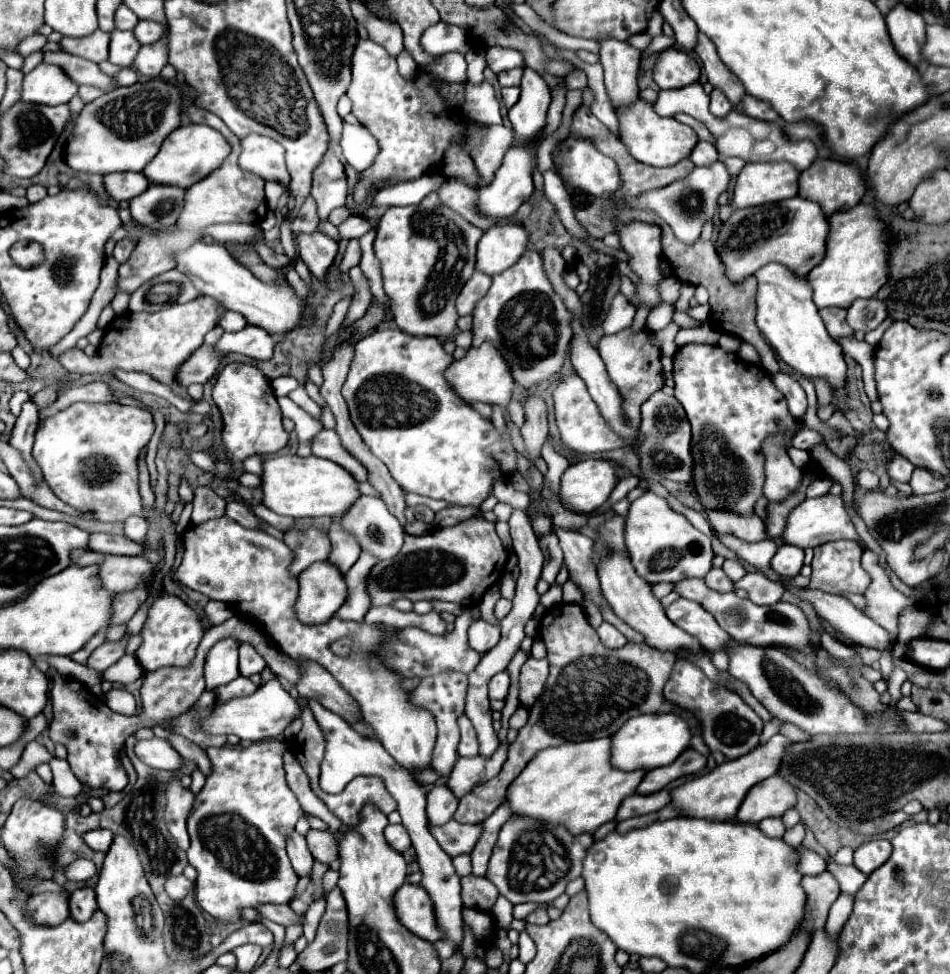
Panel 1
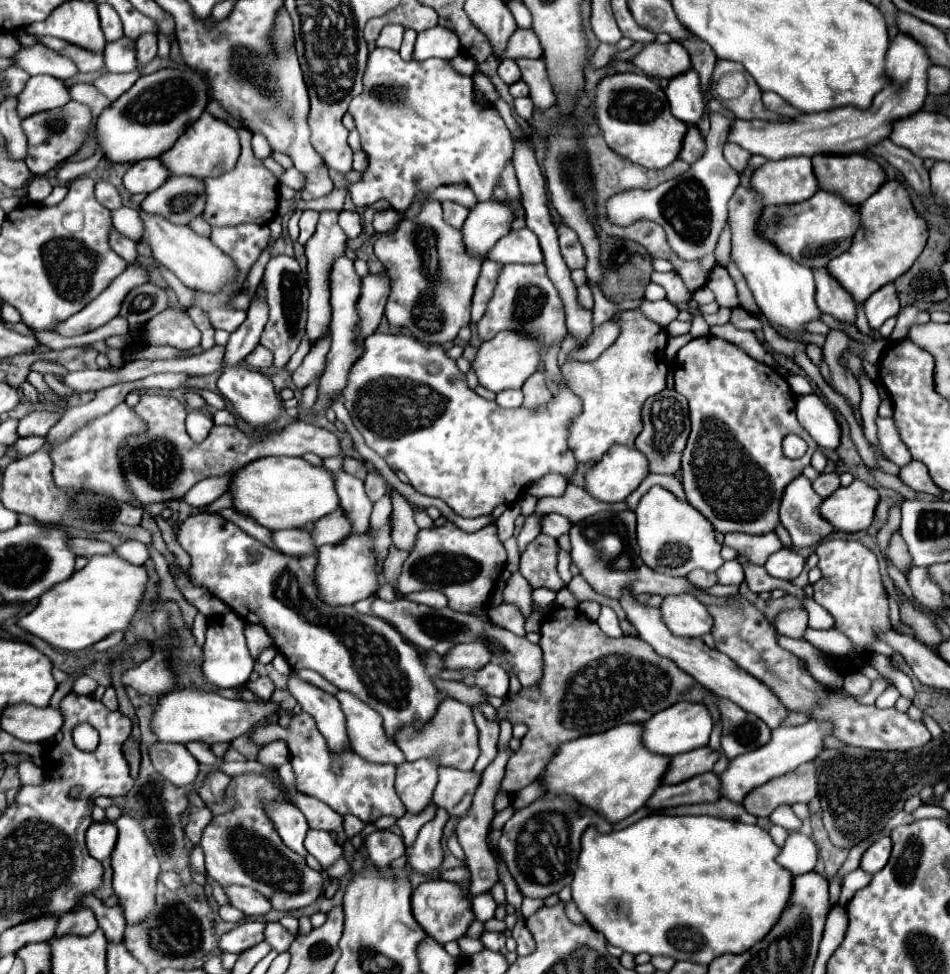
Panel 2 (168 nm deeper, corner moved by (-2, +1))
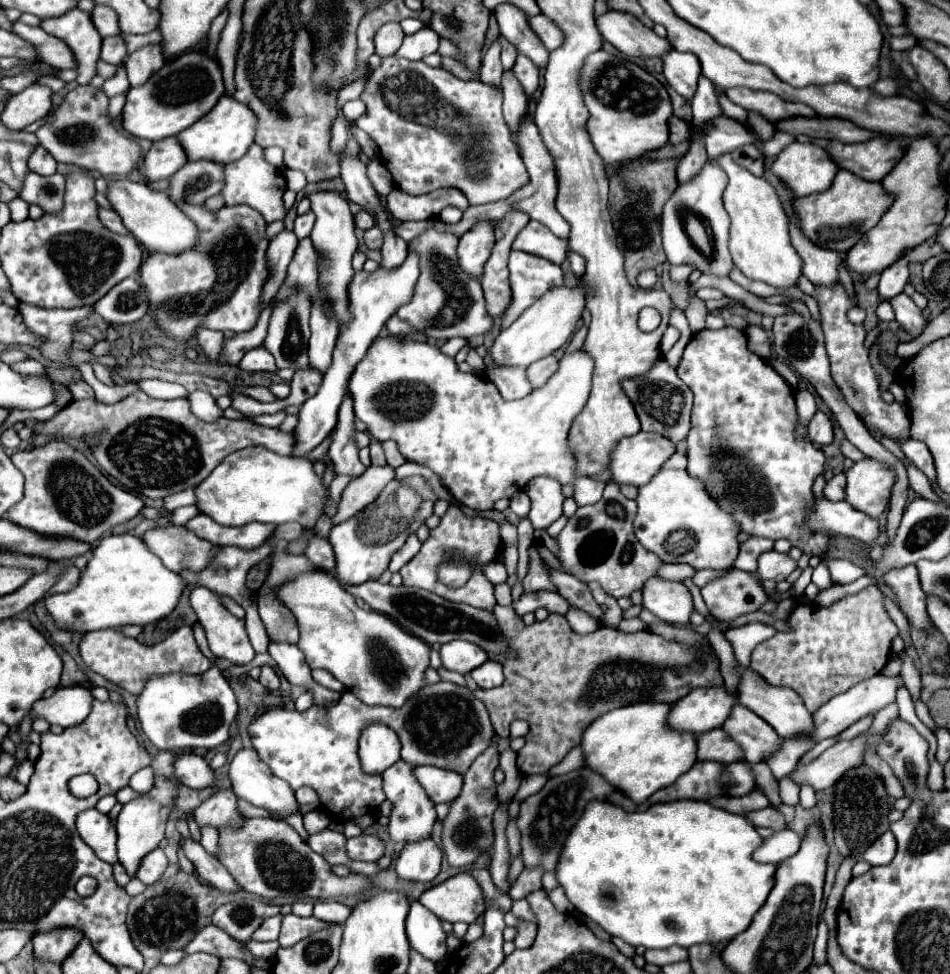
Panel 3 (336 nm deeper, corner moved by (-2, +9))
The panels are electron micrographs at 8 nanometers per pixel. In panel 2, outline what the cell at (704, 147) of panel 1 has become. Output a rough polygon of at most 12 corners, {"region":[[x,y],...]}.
{"region":[[689,126],[679,158],[693,164],[705,152],[697,126]]}

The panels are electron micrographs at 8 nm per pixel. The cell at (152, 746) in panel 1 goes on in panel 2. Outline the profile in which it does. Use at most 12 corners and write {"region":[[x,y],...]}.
{"region":[[157,742],[151,762],[179,788],[199,774],[199,762],[183,744]]}

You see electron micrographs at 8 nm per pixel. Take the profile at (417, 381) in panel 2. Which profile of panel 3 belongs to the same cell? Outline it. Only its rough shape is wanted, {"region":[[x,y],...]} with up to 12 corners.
{"region":[[375,338],[353,412],[473,510],[571,484],[593,358],[507,402],[437,346]]}

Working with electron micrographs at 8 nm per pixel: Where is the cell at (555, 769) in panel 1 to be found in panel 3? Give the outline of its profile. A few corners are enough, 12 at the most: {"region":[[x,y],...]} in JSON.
{"region":[[631,704],[581,734],[585,768],[635,804],[695,764],[667,704]]}

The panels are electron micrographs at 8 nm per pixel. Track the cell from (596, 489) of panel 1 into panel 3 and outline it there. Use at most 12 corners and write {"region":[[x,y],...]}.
{"region":[[655,432],[621,438],[611,482],[643,486],[675,446]]}

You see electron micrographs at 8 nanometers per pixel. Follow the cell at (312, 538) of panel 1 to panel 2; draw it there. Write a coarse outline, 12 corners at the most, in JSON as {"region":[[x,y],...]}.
{"region":[[343,508],[315,522],[315,546],[337,544],[351,534]]}

